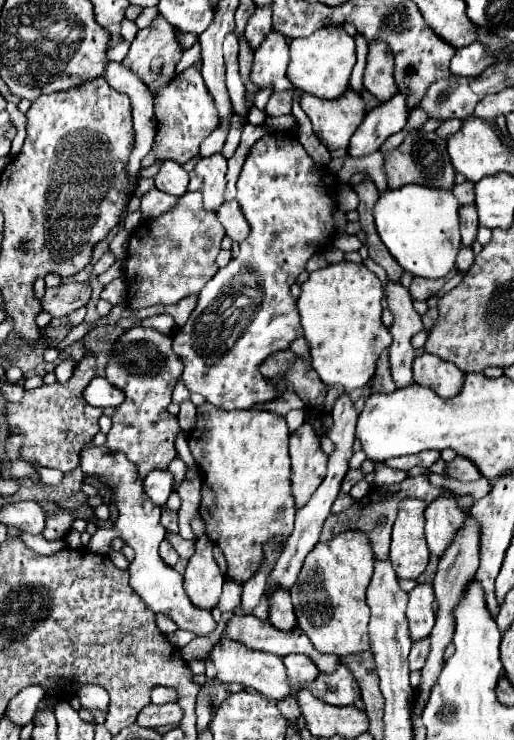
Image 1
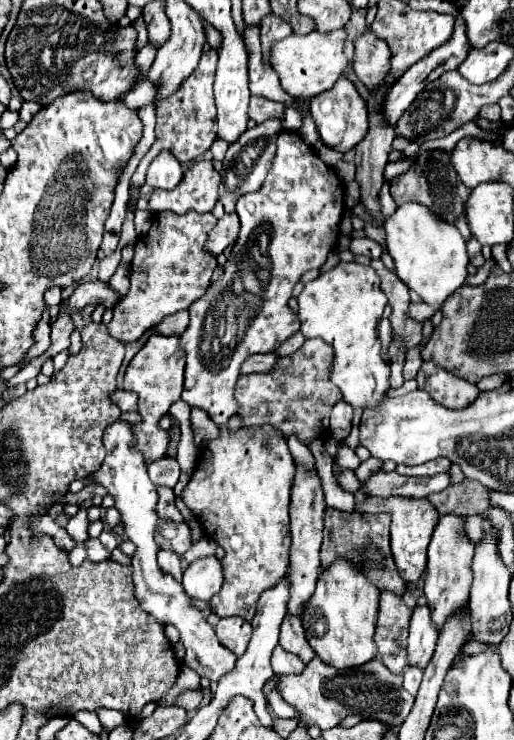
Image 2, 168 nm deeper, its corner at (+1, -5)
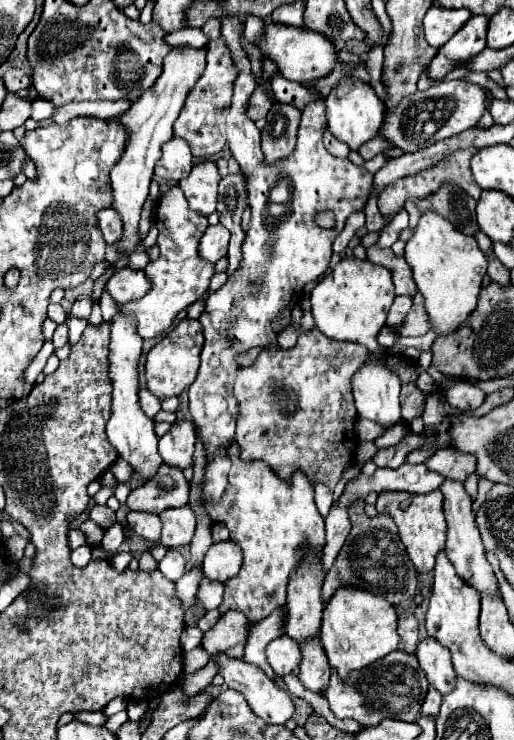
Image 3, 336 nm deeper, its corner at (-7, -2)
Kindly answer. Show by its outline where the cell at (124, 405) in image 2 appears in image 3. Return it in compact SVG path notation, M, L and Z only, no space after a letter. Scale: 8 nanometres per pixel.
M140 389L140 403L142 403L144 413L146 413L150 419L154 419L156 413L160 411L160 401L158 401L158 397L154 397L148 389Z

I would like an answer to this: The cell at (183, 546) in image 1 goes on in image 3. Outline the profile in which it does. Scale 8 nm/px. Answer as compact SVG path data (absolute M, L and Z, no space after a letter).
M184 505L178 509L166 509L162 515L162 539L160 543L164 547L180 547L180 545L188 545L194 529L196 529L196 515L194 511Z

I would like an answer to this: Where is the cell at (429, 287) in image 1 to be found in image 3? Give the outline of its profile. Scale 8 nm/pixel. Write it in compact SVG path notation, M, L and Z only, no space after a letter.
M416 293L414 295L414 305L408 311L406 319L402 321L402 325L398 329L394 329L400 337L404 335L426 335L430 331L430 321L428 321L428 313L424 309L424 301L422 295Z

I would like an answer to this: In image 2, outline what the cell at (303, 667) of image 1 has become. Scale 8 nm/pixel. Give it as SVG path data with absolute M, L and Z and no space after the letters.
M276 646L274 654L272 654L272 668L276 674L298 674L298 672L304 672L306 664L302 664L302 660L298 660L298 656Z

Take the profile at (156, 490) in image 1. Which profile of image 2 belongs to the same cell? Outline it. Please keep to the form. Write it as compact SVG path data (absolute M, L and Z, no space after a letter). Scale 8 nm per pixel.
M170 456L158 460L158 462L152 462L148 466L148 476L152 480L154 486L168 486L168 488L174 488L174 484L178 482L180 478L180 468L178 468L178 462Z

